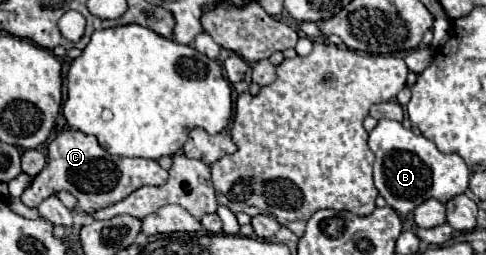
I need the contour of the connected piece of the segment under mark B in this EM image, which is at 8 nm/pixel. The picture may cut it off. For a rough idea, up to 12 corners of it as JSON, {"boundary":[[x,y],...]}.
{"boundary":[[401,122],[369,132],[375,188],[399,214],[467,190],[457,154]]}

